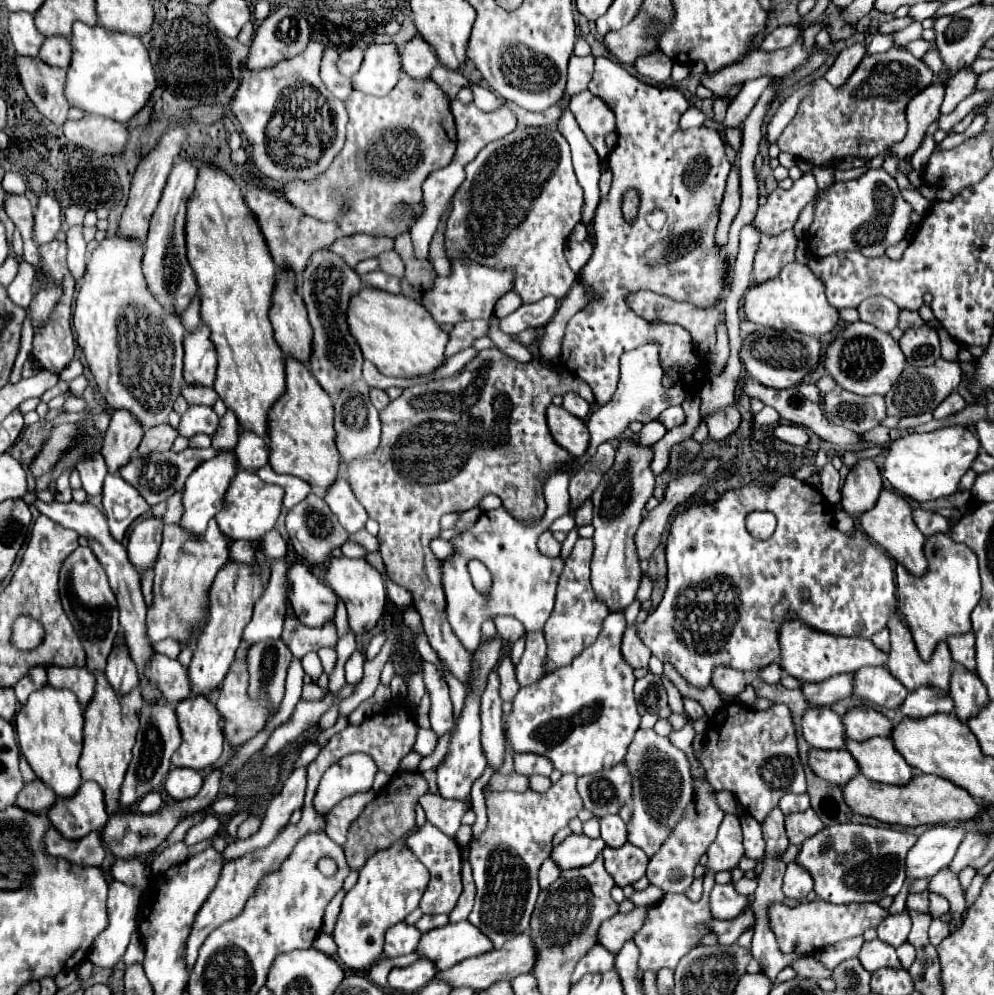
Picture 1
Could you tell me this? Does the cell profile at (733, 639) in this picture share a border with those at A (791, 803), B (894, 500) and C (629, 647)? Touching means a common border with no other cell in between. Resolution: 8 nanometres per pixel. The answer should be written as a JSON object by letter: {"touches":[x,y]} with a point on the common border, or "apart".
{"A":"apart","B":{"touches":[878,545]},"C":{"touches":[641,638]}}

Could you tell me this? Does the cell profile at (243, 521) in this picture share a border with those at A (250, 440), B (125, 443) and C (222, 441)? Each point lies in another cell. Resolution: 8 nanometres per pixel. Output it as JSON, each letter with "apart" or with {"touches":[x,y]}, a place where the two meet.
{"A":{"touches":[247,469]},"B":"apart","C":"apart"}

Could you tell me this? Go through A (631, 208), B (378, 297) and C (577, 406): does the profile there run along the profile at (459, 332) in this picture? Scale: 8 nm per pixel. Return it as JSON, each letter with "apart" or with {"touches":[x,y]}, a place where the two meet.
{"A":"apart","B":{"touches":[446,345]},"C":"apart"}

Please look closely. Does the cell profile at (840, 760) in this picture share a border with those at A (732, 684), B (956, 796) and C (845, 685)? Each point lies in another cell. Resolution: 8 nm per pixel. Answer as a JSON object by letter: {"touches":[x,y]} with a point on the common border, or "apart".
{"A":"apart","B":{"touches":[850,779]},"C":"apart"}

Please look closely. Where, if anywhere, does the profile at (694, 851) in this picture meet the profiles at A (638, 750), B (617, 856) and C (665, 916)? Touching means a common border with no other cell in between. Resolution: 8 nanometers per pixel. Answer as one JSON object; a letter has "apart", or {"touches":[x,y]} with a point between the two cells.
{"A":{"touches":[679,822]},"B":{"touches":[647,865]},"C":{"touches":[674,892]}}

